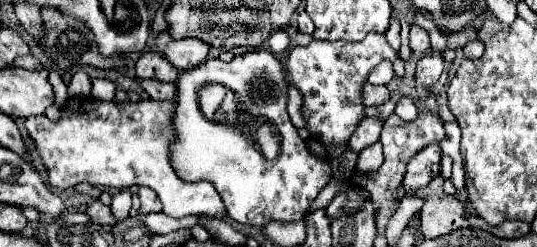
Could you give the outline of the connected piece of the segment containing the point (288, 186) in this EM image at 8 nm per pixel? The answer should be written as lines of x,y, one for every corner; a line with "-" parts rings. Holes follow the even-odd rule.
268,51
244,53
244,55
234,57
230,63
224,63
220,59
208,59
204,65
186,71
178,79
176,85
178,85
178,101
176,101
178,107
176,107
176,115
174,115
174,127
178,131
178,137
176,137
176,143
172,145
172,163
174,163
174,169
178,171
178,175
186,181
210,181
216,187
216,191
220,193
228,215
242,225
262,225
262,221
300,221
304,217
304,213
308,211
308,207
312,205
312,201
316,199
316,195
322,191
322,187
326,187
326,163
314,161
314,157
310,157
310,153
306,153
304,141
300,139
292,121
288,119
288,113
286,113
288,81
286,81
282,63
278,59
274,59
274,55
-
210,83
220,83
220,85
232,89
236,95
236,103
242,107
242,111
250,113
256,119
258,117
268,119
278,127
280,151
274,161
268,161
258,151
254,141
248,139
240,129
226,127
226,125
208,121
204,117
204,113
200,111
198,91

